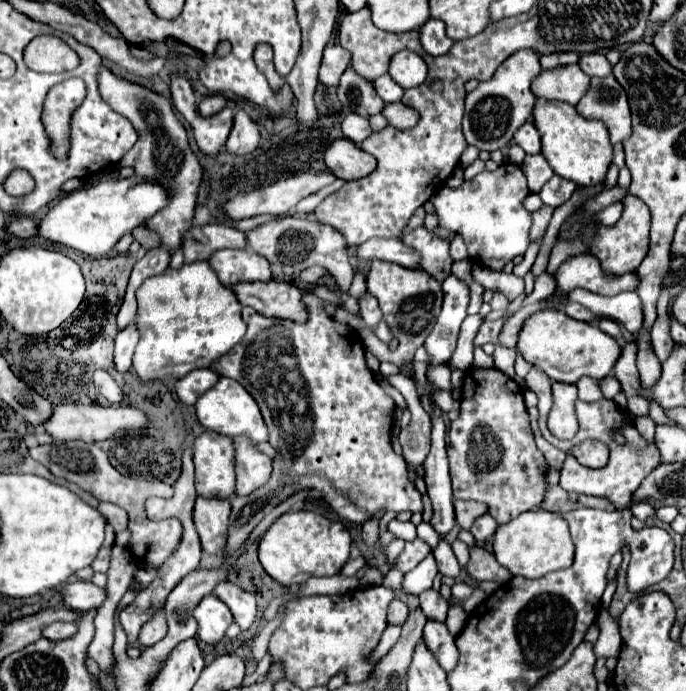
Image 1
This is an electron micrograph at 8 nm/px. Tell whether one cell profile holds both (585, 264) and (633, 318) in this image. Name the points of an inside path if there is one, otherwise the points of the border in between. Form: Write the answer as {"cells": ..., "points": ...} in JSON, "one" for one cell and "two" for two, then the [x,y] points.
{"cells":"two","points":[[567,293],[577,288],[582,288],[601,296],[611,297],[621,292],[635,291]]}

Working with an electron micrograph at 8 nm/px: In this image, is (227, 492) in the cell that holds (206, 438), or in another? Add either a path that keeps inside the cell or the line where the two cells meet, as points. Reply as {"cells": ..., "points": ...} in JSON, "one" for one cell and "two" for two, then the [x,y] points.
{"cells":"one","points":[[210,457],[217,483]]}

